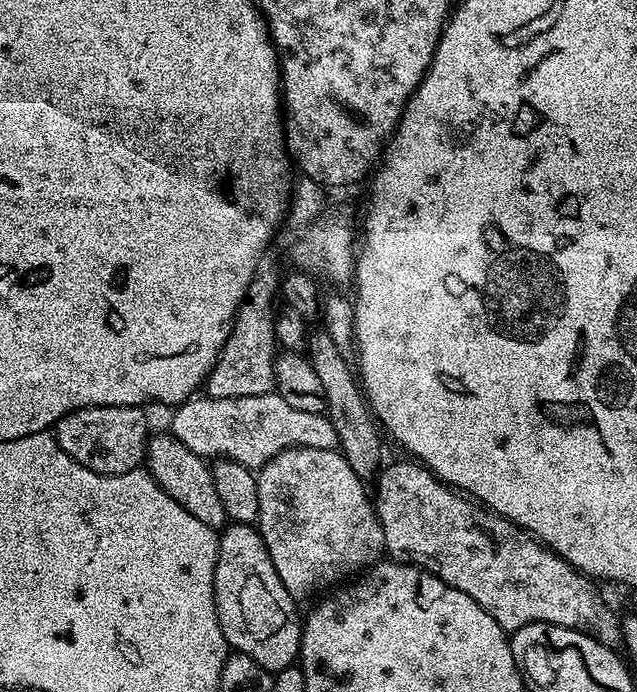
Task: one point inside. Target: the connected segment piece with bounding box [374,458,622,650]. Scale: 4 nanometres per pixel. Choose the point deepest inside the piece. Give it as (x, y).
(517, 580)

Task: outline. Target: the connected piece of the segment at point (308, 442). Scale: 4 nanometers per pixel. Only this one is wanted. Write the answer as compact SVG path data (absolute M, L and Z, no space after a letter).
M275 391L217 400L207 394L200 395L185 400L173 411L176 413L172 416L170 428L171 435L180 439L186 450L194 450L194 454L199 456L233 460L259 470L287 448L317 448L334 452L340 447L338 430L334 430L324 412L294 410L294 406L289 406L286 398L276 395Z

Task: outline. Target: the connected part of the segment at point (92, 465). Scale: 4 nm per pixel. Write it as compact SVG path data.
M94 406L93 408L80 408L77 412L66 414L54 426L54 435L58 446L70 454L86 470L94 470L98 474L107 476L117 476L133 472L135 468L141 467L145 463L148 450L150 431L148 432L148 416L143 407L140 406Z

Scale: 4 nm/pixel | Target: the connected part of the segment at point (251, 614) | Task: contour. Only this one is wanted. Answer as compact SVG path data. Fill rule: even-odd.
M232 522L219 533L219 537L214 570L214 602L218 622L229 649L235 650L239 655L254 658L258 666L273 674L293 667L300 654L302 616L301 613L296 613L297 601L286 590L286 586L282 586L282 578L278 578L278 570L274 570L274 562L270 562L270 554L266 550L266 542L260 536L259 527Z

